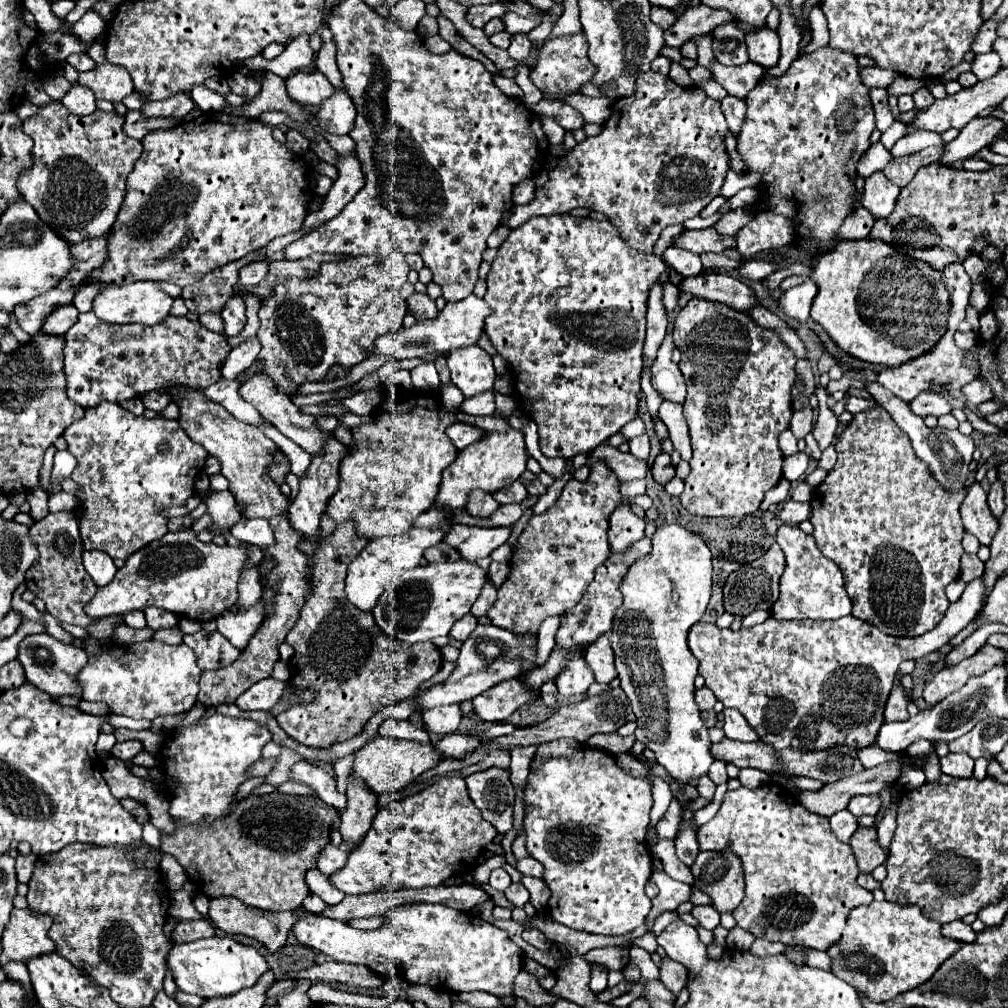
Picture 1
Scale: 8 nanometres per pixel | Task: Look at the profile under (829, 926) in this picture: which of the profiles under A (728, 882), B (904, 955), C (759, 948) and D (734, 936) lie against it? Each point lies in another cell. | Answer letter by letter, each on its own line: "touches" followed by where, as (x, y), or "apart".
A: touches (742, 871)
B: touches (846, 920)
C: touches (772, 941)
D: touches (746, 930)

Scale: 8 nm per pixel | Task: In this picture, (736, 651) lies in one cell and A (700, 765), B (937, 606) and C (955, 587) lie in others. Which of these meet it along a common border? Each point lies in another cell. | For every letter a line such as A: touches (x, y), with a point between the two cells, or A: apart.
A: touches (690, 648)
B: touches (897, 635)
C: touches (960, 594)

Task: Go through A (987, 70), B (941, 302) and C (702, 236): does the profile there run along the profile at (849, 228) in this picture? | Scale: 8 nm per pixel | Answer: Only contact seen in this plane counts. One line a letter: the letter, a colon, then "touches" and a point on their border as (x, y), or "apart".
A: apart
B: touches (858, 238)
C: apart

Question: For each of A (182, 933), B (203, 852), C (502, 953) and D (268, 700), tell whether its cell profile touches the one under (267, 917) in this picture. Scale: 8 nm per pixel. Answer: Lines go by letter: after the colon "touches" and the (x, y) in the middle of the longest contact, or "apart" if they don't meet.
A: touches (214, 925)
B: touches (249, 905)
C: touches (295, 919)
D: apart

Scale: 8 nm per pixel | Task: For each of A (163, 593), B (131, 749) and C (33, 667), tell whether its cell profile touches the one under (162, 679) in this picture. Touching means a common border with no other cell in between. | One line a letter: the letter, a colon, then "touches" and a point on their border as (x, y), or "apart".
A: apart
B: apart
C: touches (78, 677)

